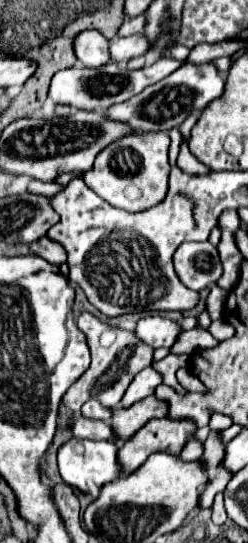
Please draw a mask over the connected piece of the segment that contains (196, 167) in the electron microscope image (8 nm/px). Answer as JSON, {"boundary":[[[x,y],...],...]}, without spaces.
{"boundary":[[[182,142],[182,146],[180,146],[178,168],[180,168],[182,172],[186,172],[186,174],[192,174],[192,176],[202,176],[202,174],[210,174],[210,172],[212,172],[208,166],[200,164],[200,162],[192,156],[192,152],[188,150],[188,146],[186,146],[184,142]]]}

